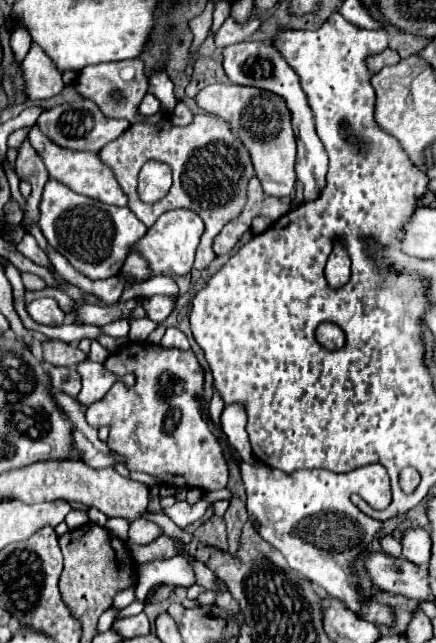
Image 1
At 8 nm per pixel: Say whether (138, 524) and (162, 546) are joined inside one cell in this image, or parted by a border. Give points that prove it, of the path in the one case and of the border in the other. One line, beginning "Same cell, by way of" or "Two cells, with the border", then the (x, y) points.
Two cells, with the border (128, 542), (136, 542), (136, 544), (147, 545), (147, 543), (151, 543), (151, 541), (154, 541), (155, 539), (157, 539), (159, 535), (162, 534)

